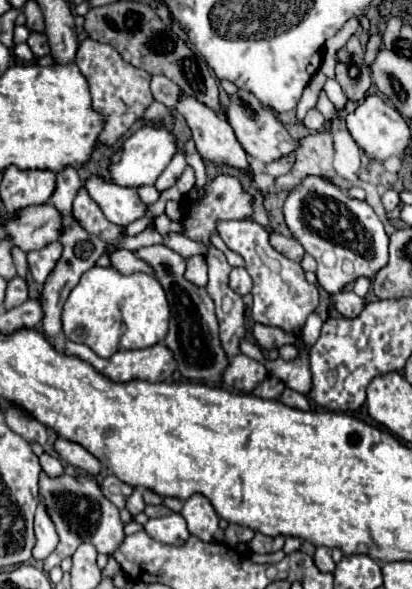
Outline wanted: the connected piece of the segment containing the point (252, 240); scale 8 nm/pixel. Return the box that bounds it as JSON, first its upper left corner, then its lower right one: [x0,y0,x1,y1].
[217,220,319,336]

